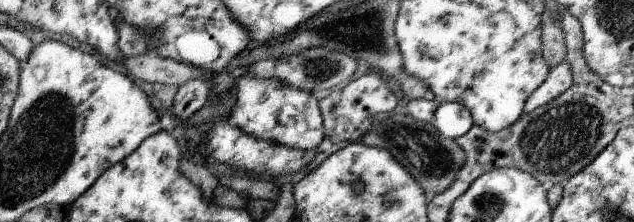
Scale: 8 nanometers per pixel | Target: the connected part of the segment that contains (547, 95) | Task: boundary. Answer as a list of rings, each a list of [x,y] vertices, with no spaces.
[[[563,61],[563,64],[558,64],[552,68],[545,83],[526,101],[525,112],[531,113],[539,107],[551,103],[554,99],[558,99],[567,90],[574,85],[573,68],[569,68],[569,63]]]

